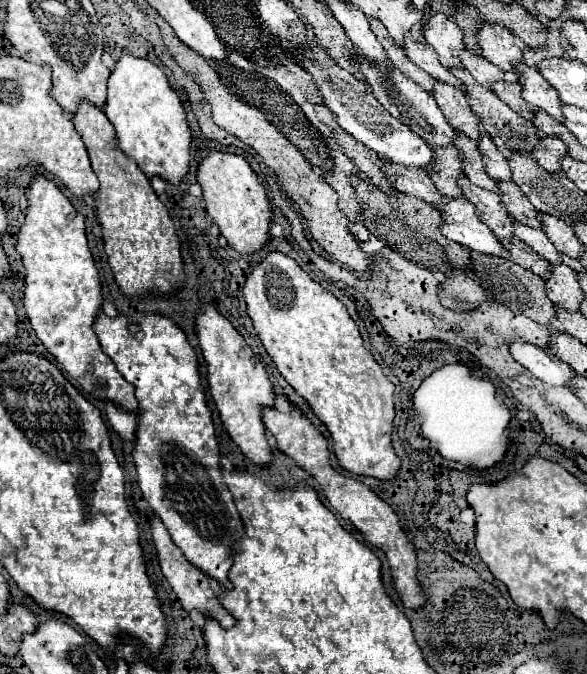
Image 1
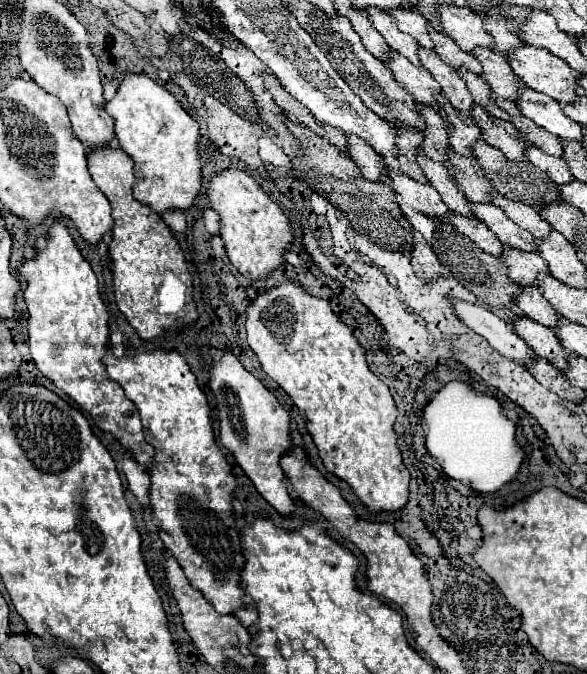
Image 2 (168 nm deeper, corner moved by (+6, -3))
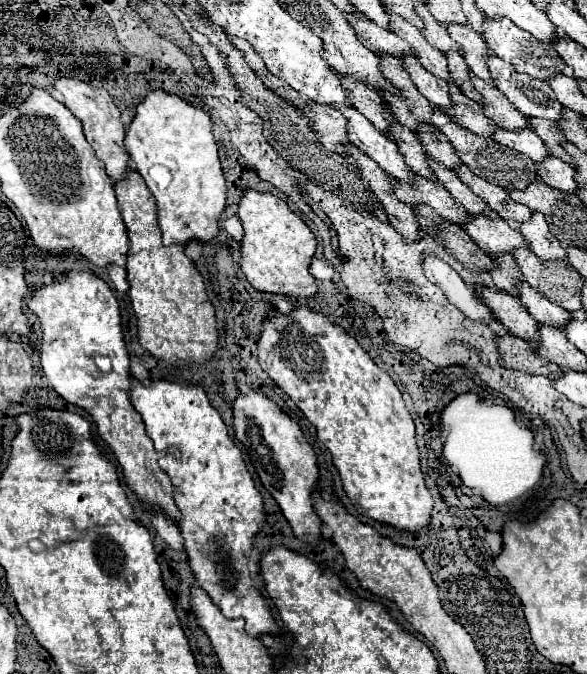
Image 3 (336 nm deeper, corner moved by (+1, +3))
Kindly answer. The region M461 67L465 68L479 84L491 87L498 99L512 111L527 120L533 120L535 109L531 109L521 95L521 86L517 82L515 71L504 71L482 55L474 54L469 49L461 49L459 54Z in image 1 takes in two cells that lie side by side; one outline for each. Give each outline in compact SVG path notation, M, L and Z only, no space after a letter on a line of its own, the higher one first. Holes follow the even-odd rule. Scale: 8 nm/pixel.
M461 49L459 54L461 67L465 68L479 84L491 87L496 81L514 83L517 81L515 71L504 71L492 62L485 60L482 55L474 54L469 49Z
M496 81L492 84L491 90L503 104L512 108L512 111L518 112L522 118L533 120L535 109L531 109L523 100L520 83Z

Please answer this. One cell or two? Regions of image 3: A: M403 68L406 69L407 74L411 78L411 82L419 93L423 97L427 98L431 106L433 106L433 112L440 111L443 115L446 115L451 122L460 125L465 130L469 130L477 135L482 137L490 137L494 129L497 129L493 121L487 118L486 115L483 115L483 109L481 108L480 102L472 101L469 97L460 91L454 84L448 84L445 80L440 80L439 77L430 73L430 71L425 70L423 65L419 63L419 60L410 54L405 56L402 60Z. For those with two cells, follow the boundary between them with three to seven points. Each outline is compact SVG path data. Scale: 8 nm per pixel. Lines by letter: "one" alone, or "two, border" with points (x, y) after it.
A: two, border (449, 85), (447, 90), (450, 106), (433, 106)

